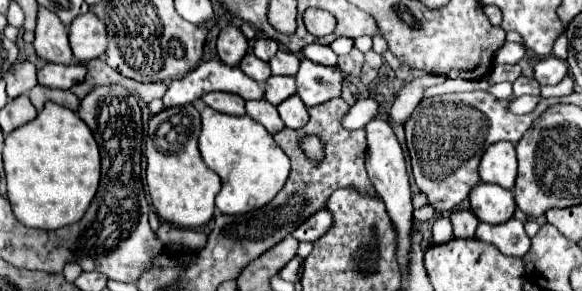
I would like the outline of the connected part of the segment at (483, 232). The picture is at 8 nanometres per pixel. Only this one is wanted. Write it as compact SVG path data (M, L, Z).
M515 217L501 225L479 223L475 237L485 243L495 245L503 255L523 257L529 251L529 237L523 229L523 223Z

